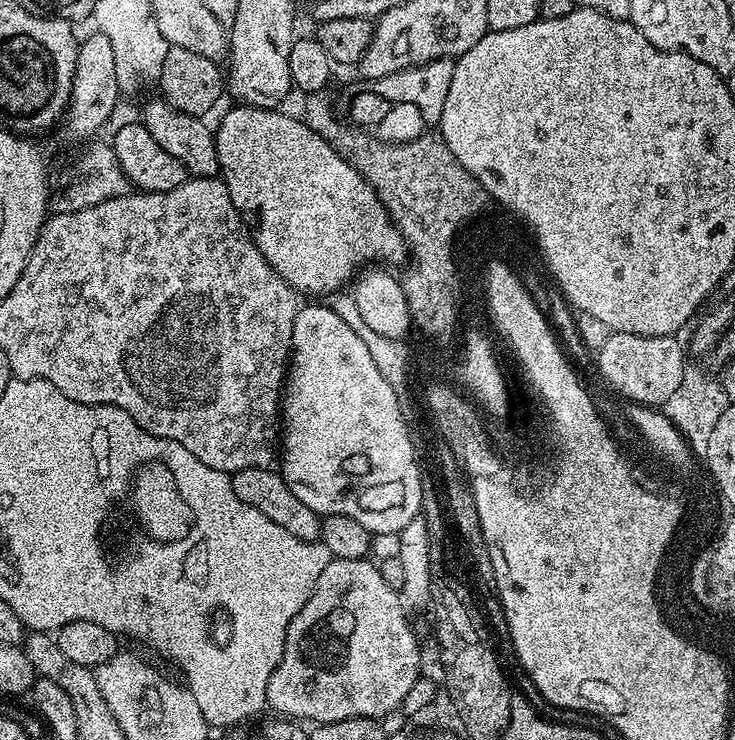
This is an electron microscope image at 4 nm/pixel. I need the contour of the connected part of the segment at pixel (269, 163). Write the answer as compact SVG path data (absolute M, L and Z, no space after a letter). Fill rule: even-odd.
M232 107L236 108L230 109L214 128L220 176L230 190L234 206L244 214L256 212L254 239L258 250L293 292L312 296L308 298L329 297L339 293L343 289L340 287L347 285L365 266L382 262L378 260L392 264L405 259L404 240L376 191L303 119L295 120L284 110Z

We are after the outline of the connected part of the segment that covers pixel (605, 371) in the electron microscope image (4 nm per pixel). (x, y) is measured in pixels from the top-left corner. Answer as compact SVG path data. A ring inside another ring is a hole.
M613 332L610 338L595 353L594 360L600 363L604 380L620 396L632 404L662 406L670 394L681 385L684 362L684 348L676 341L675 335L643 336Z

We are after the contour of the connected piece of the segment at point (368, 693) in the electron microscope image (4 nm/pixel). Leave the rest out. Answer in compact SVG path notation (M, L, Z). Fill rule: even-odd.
M368 558L362 560L332 560L326 566L326 570L322 570L315 588L308 593L306 606L302 606L302 610L298 610L298 614L294 614L294 618L286 630L286 642L282 650L282 658L278 662L274 674L270 674L270 682L266 686L266 698L268 699L268 708L273 713L285 718L295 718L300 722L312 720L311 722L316 724L329 724L355 716L384 718L387 712L392 712L395 708L397 711L403 705L406 694L410 694L410 690L416 685L417 680L421 679L420 648L412 641L412 632L408 629L408 616L404 613L404 608L406 609L405 601L397 589L386 586L379 567L375 563L371 564L370 561L371 559Z

